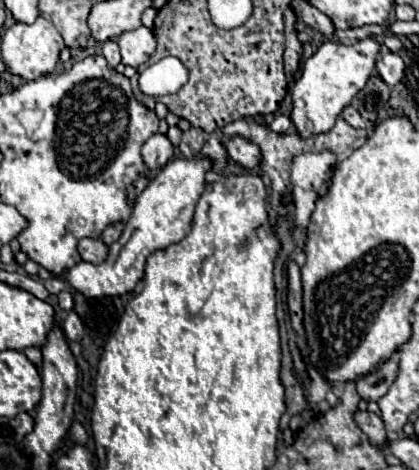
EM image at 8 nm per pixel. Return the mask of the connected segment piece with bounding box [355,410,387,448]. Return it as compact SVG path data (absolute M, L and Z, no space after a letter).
M355 410L355 422L369 436L371 444L377 444L379 448L387 444L387 430L383 426L383 420L377 414L365 416L361 410Z

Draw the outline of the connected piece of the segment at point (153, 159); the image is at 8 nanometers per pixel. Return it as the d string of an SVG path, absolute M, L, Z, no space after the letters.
M161 132L153 134L153 136L143 144L143 150L141 150L143 162L145 162L145 166L151 168L151 170L163 168L163 166L171 160L173 152L175 152L175 150L173 150L173 144L171 144L169 138L167 138L165 134L161 134Z

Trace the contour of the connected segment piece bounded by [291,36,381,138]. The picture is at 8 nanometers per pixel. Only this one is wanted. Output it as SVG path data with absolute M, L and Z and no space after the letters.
M373 36L357 40L353 44L325 40L319 46L319 50L305 60L301 78L293 86L293 110L291 110L291 120L303 138L319 132L329 132L333 128L341 110L351 104L359 90L365 88L365 82L375 70L375 58L379 54L379 48L381 44Z

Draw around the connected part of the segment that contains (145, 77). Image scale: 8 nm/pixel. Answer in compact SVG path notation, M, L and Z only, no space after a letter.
M167 56L147 66L139 76L139 88L143 94L149 96L165 96L175 94L187 82L187 68L181 64L179 58Z

